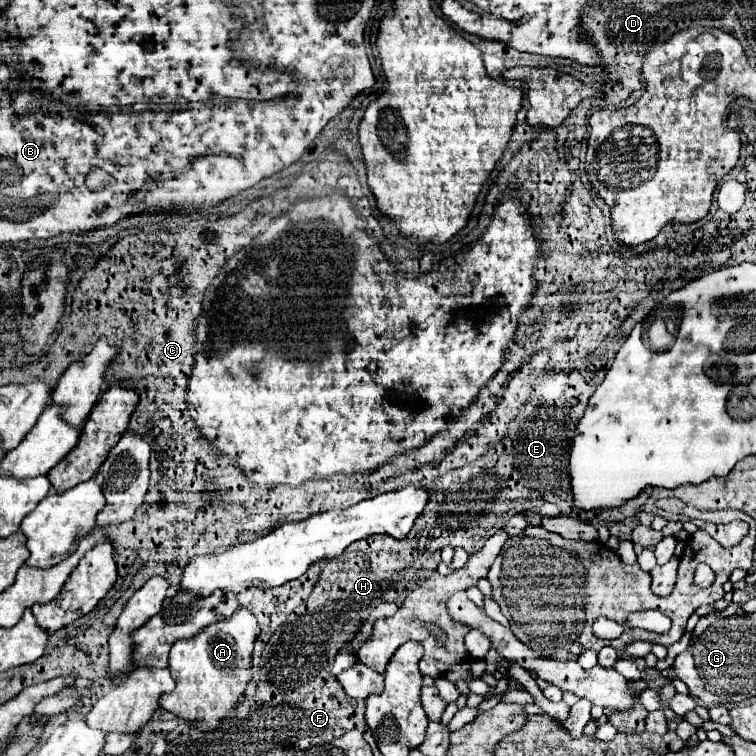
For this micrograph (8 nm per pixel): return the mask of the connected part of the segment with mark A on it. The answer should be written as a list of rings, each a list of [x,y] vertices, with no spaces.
[[[238,609],[230,619],[218,621],[208,625],[206,629],[200,631],[200,635],[192,637],[192,639],[182,639],[176,641],[170,649],[170,665],[168,669],[172,671],[172,677],[176,681],[176,687],[172,693],[162,695],[160,699],[160,707],[174,713],[178,719],[184,719],[188,723],[192,723],[196,729],[200,731],[218,731],[218,729],[226,729],[222,723],[222,719],[232,719],[238,703],[244,699],[244,691],[246,685],[252,679],[252,647],[254,641],[260,635],[260,627],[256,617],[246,609]]]

